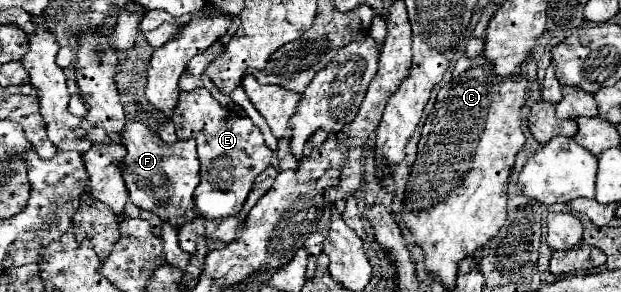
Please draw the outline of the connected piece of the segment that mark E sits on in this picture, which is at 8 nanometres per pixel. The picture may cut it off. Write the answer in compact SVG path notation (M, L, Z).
M193 89L189 93L181 91L179 101L177 101L177 109L173 111L173 123L175 123L175 131L177 133L193 133L191 137L195 137L197 141L197 155L201 161L201 183L195 189L195 207L193 211L203 215L205 219L223 219L223 217L231 217L237 215L251 191L253 179L265 171L271 163L271 149L267 149L261 131L253 125L253 121L249 117L241 117L235 115L233 111L221 107L207 89Z

